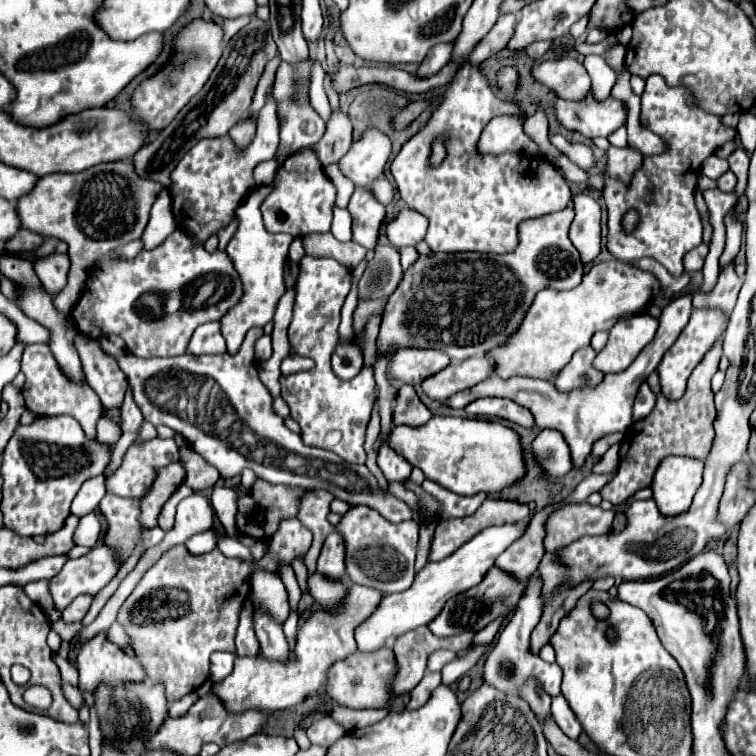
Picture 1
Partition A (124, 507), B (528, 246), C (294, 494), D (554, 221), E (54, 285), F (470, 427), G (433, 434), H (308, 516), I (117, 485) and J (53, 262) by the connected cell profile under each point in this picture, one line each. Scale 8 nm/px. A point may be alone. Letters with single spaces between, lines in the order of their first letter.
A
B D
C
E J
F G
H
I

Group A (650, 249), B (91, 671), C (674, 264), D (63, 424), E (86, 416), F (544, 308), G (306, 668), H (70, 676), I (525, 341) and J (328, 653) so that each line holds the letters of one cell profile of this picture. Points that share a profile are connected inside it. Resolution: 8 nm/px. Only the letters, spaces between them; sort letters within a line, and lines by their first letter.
A C
B
D
E
F I
G J
H

